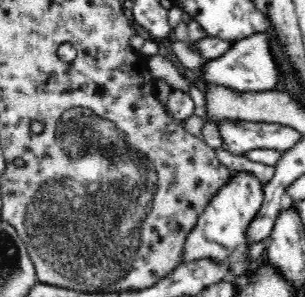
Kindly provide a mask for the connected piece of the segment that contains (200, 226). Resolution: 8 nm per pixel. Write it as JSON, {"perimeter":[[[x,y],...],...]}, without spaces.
{"perimeter":[[[245,170],[232,172],[226,184],[222,184],[214,192],[204,212],[198,217],[196,226],[189,232],[185,242],[186,262],[199,260],[198,258],[213,258],[220,263],[223,261],[228,263],[230,277],[240,278],[248,274],[255,264],[247,262],[246,250],[250,244],[244,239],[244,232],[262,202],[263,183],[261,180]]]}

